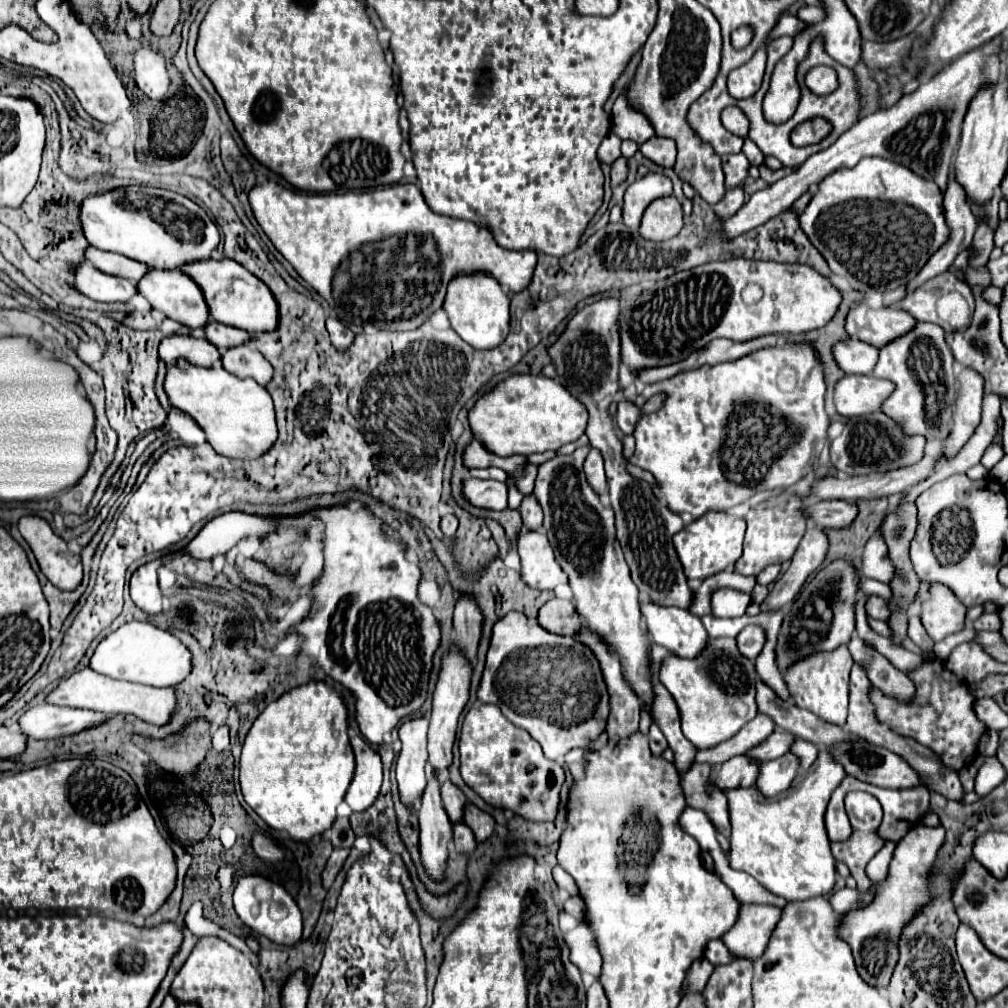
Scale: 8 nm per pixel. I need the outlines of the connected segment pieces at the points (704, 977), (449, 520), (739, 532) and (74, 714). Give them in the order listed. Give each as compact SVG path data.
M702 957L698 961L692 963L686 979L684 979L684 987L682 987L682 993L692 993L692 991L702 991L710 979L710 975L714 973L714 965Z
M446 515L446 517L442 517L440 527L442 527L444 537L448 537L448 539L454 537L454 533L456 533L456 529L458 529L458 519L456 519L456 515Z
M708 511L706 515L698 517L690 525L686 525L680 533L674 535L674 547L678 551L686 577L688 579L706 579L728 567L734 567L734 563L742 555L744 531L746 531L746 521L742 517L720 513L720 511Z
M38 705L28 709L20 719L20 731L28 739L54 739L72 735L90 725L102 723L106 719L104 713L88 711L88 709L72 709L72 707L54 707L54 705Z

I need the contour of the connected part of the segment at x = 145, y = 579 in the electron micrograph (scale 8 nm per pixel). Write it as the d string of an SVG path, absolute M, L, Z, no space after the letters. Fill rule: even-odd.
M160 559L140 565L130 579L130 597L148 615L162 611L162 595L158 587L157 570Z

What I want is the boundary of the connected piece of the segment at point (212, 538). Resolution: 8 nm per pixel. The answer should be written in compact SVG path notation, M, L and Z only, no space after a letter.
M228 511L222 513L210 521L214 521L210 527L202 527L198 535L178 552L176 555L190 553L198 559L212 559L216 555L228 553L246 533L258 535L264 539L270 533L270 521L274 517L260 517L260 515L250 515L244 511Z

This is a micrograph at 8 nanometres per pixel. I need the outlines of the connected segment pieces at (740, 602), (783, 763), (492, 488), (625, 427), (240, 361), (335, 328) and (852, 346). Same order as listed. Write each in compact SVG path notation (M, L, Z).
M720 587L712 593L712 615L742 617L750 603L752 603L752 597L748 593L742 593L730 587Z
M792 753L766 761L760 765L756 787L768 797L778 795L780 791L786 791L786 787L790 787L790 783L798 775L798 769L800 769L800 759Z
M468 477L462 481L464 497L480 509L504 511L508 507L508 487L500 481L482 481Z
M624 397L618 401L616 425L620 427L620 431L622 431L624 435L632 435L634 425L636 425L636 421L638 421L640 413L642 413L642 411L640 411L632 401L628 401L628 399L624 399Z
M238 345L228 349L222 355L222 365L226 371L238 377L252 377L260 385L266 385L272 379L272 365L264 359L260 351L250 345Z
M328 318L326 321L326 328L330 337L332 337L332 343L336 345L336 349L344 351L352 339L354 339L354 333L352 333L349 327L346 327L344 323L341 323L337 318Z
M846 339L832 345L832 355L844 373L872 373L878 361L878 349L858 339Z

